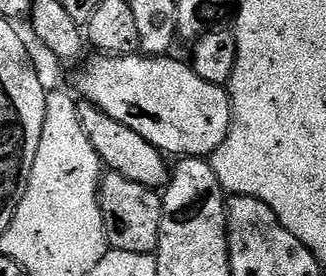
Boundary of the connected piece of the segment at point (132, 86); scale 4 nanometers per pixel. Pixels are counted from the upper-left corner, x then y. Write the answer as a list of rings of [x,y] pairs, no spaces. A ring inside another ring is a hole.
[[[144,53],[136,55],[101,55],[94,63],[89,63],[77,77],[76,94],[84,102],[111,117],[119,125],[127,125],[131,133],[139,133],[143,141],[155,145],[155,149],[172,157],[200,159],[212,156],[229,132],[233,120],[233,110],[229,104],[229,93],[225,87],[216,87],[203,81],[195,74],[188,62],[180,63],[174,57],[150,57]]]

